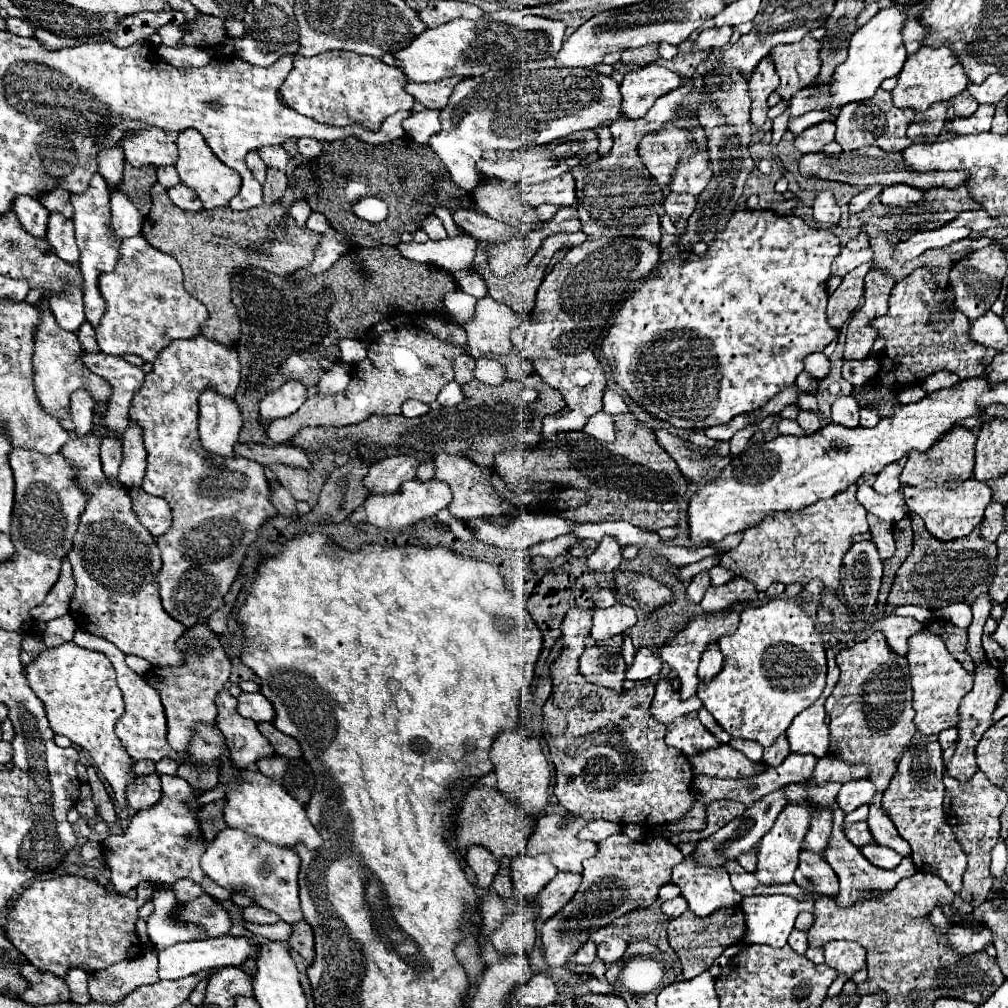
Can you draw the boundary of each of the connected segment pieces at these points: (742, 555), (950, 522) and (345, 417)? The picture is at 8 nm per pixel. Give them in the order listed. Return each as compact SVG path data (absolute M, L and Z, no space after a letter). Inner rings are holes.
M849 485L845 493L837 493L837 497L831 497L831 499L821 499L813 505L807 505L807 509L785 511L785 513L775 513L765 517L759 525L743 533L743 541L735 549L729 549L727 553L721 555L719 565L723 569L731 569L735 573L733 579L745 579L753 583L757 591L765 591L773 583L783 583L783 585L799 583L805 587L809 581L819 579L823 581L825 591L837 593L843 555L851 549L853 535L867 531L867 521L865 521L867 513L865 513L865 507L857 501L855 491L857 491L857 485Z
M967 479L955 489L919 491L919 489L903 485L903 495L905 495L909 511L917 513L925 521L925 527L929 529L929 533L941 541L969 535L975 529L975 525L983 519L985 507L991 503L991 489L985 483L979 483L975 479Z
M395 327L375 339L367 349L367 357L361 363L353 365L351 383L345 393L337 397L309 397L305 405L297 413L293 413L293 417L273 421L267 429L267 435L275 443L285 443L301 427L307 425L345 427L361 423L369 415L401 415L401 405L409 399L433 403L439 391L453 381L451 361L461 353L465 351L435 339L431 333L419 327Z

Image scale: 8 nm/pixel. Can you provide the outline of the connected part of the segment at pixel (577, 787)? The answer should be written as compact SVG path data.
M571 607L563 619L561 631L565 639L565 647L561 657L551 665L553 677L553 693L543 705L543 739L547 741L551 761L555 765L555 795L559 803L571 811L581 815L585 821L605 819L617 825L667 825L673 821L681 821L685 811L693 807L693 767L689 759L673 747L665 745L665 725L657 723L649 715L649 705L655 693L655 683L641 681L635 689L615 693L605 687L597 687L585 681L579 673L577 659L583 653L583 641L591 631L595 609Z

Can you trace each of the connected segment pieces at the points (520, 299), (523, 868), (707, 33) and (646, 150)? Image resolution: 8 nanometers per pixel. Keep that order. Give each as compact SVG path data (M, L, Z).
M583 231L549 235L549 237L541 243L539 251L535 253L535 257L533 257L527 265L523 265L521 269L517 269L515 273L511 273L511 275L507 275L507 277L503 277L503 279L501 279L501 277L493 277L493 273L490 272L490 269L487 269L487 255L483 253L483 249L477 249L477 255L475 255L475 261L473 261L473 271L477 271L477 273L485 279L487 289L489 289L489 295L493 295L493 299L503 301L507 307L511 307L511 309L517 311L519 315L527 317L527 315L533 311L533 307L535 307L537 287L541 285L541 281L543 281L543 277L545 277L545 267L549 265L551 257L553 257L557 251L561 251L563 247L577 247L577 245L583 243L585 239L587 239L587 235L585 235Z
M519 855L511 863L513 885L527 899L533 899L555 875L557 875L557 869L545 855L537 855L537 857Z
M729 25L703 29L703 31L697 35L697 39L693 41L693 53L695 53L695 51L703 51L703 49L715 49L715 47L727 45L731 33L733 33L733 27L729 27Z
M661 129L653 135L647 135L639 145L639 153L657 183L669 185L673 171L677 169L677 163L681 159L679 147L675 147L675 131Z

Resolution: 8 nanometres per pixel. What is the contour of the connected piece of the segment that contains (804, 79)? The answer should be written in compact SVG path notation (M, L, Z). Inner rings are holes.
M805 35L797 43L777 45L771 51L777 75L781 77L777 93L783 97L788 106L793 93L805 89L809 83L815 81L821 65L819 49L821 43L811 35Z

